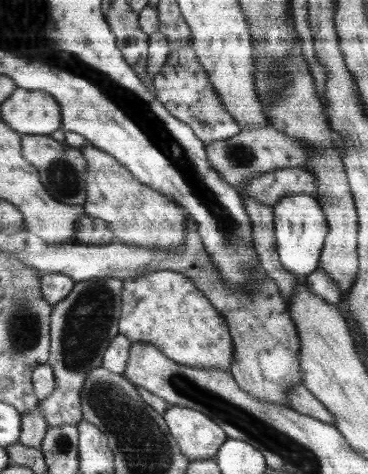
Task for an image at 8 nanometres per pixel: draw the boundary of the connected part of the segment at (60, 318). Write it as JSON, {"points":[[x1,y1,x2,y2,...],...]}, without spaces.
{"points":[[113,277,75,282,71,293,51,309,50,355,46,363,51,365,57,385,47,399,38,403,48,427,76,426,83,419,81,387,90,372,102,366,105,350,118,334,121,309,122,280]]}

